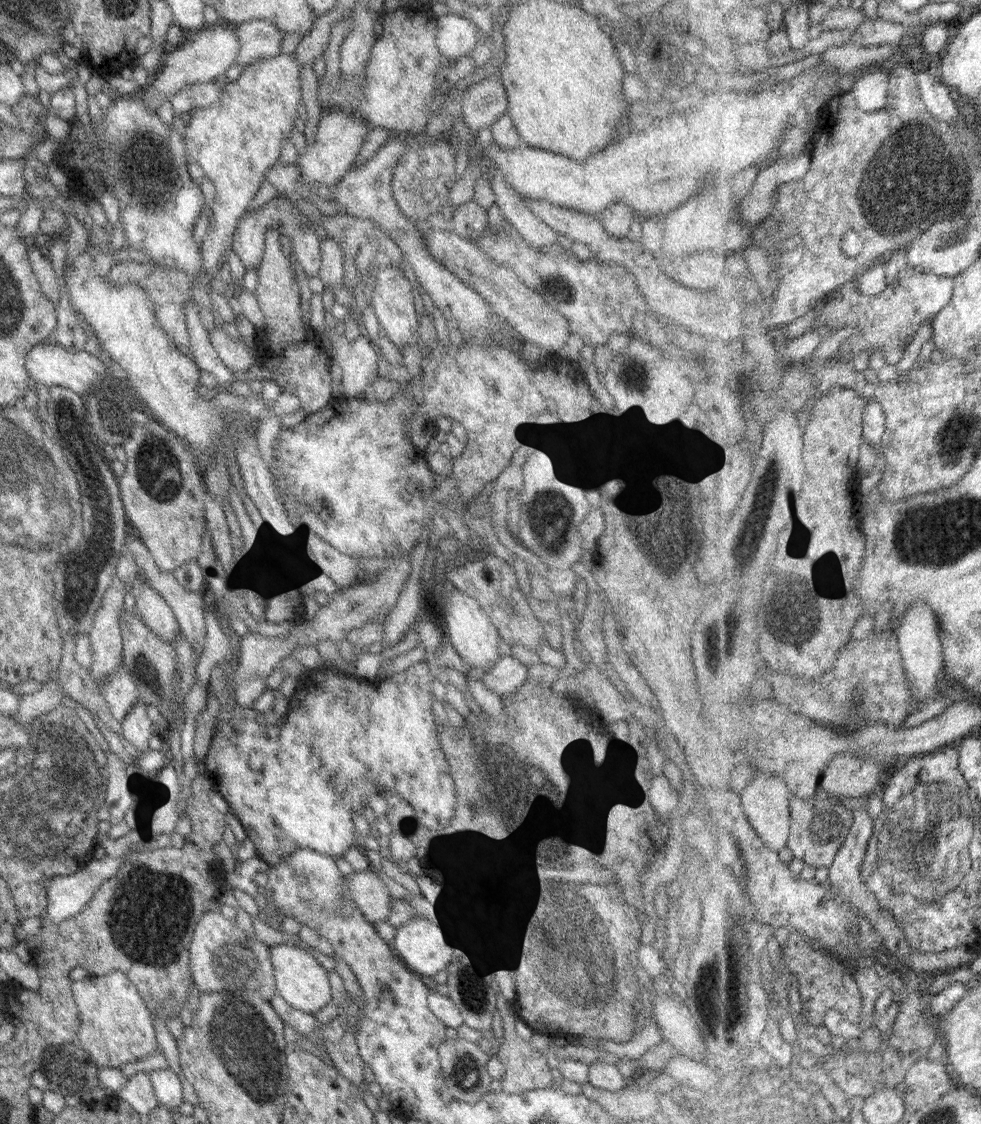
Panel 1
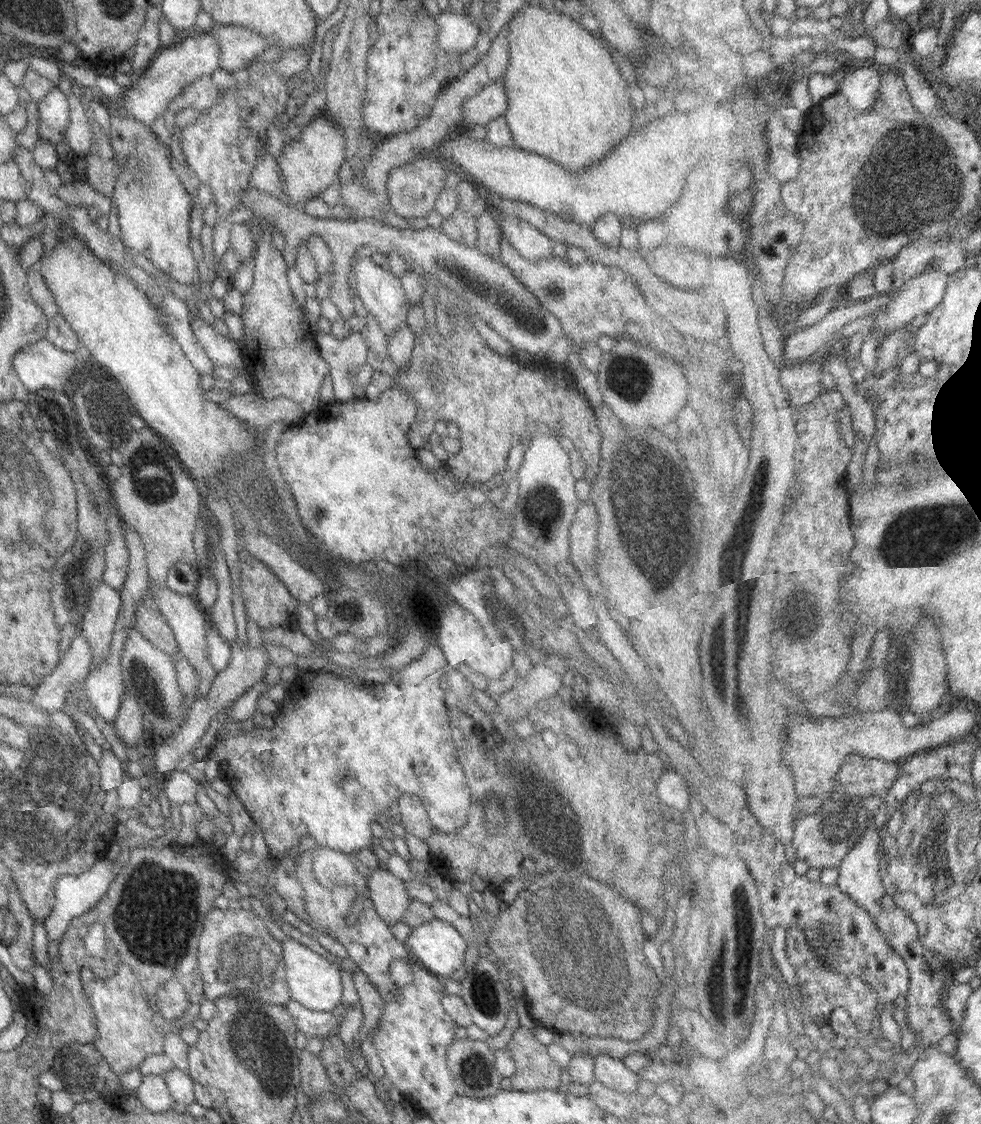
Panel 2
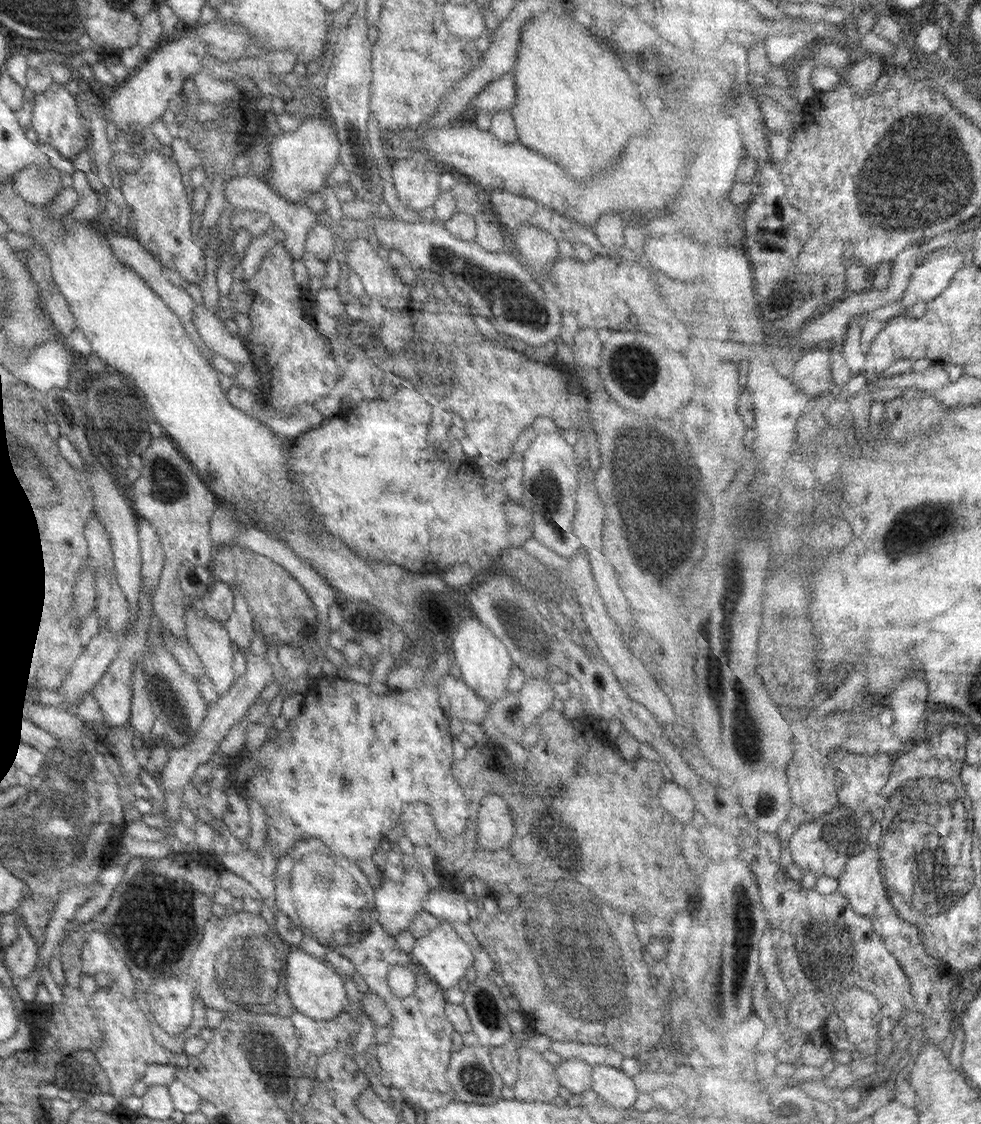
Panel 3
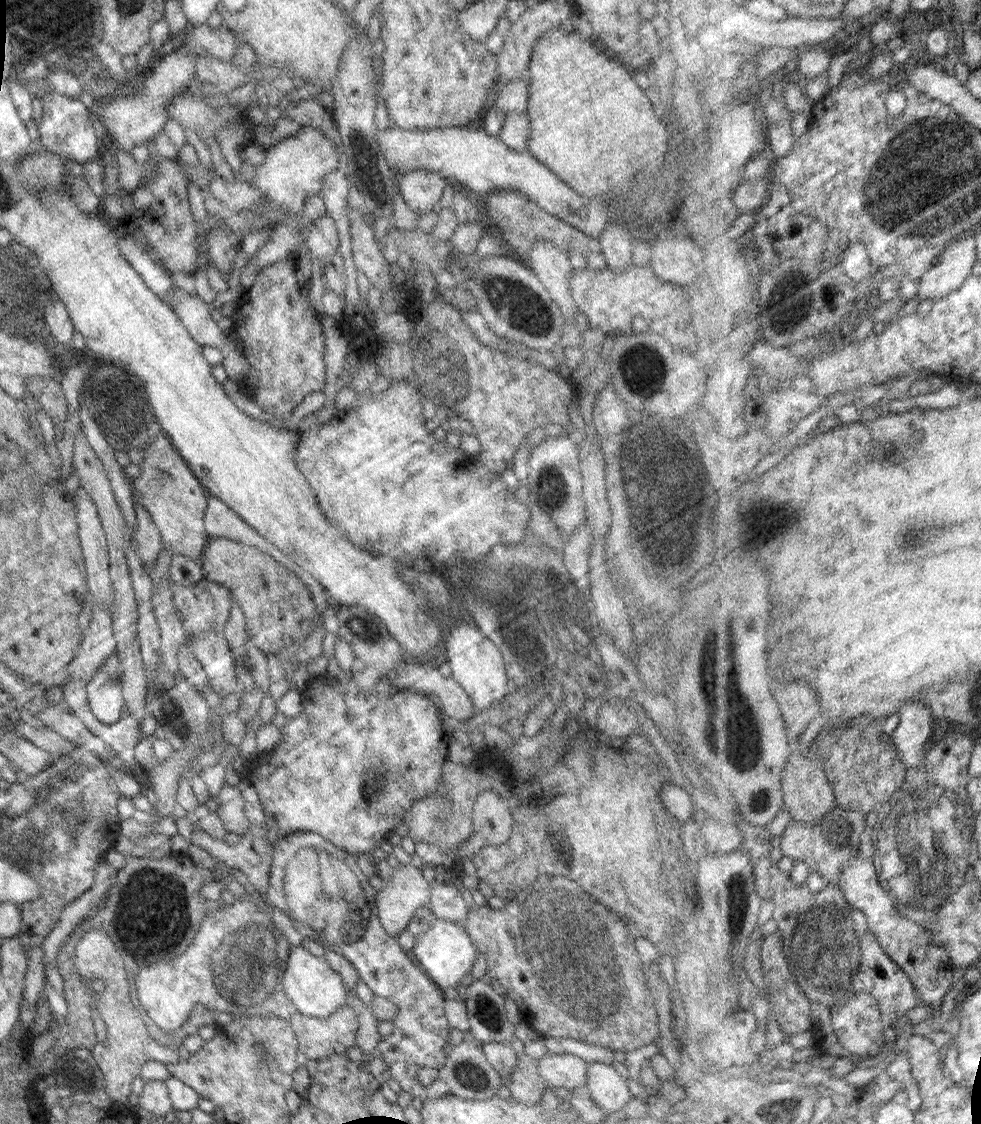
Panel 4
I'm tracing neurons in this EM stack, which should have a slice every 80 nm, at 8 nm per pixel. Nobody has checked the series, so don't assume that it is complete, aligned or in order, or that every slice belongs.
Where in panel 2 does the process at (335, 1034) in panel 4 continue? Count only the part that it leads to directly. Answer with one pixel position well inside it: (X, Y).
(313, 1025)

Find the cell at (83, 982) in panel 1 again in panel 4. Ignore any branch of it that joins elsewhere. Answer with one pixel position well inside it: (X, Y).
(120, 1057)

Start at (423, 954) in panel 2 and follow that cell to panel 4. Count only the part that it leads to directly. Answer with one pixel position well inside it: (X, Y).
(444, 952)

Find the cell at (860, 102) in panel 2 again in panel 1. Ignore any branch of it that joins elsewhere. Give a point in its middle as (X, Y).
(871, 92)

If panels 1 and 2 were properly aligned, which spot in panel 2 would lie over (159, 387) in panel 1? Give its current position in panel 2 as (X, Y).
(151, 389)

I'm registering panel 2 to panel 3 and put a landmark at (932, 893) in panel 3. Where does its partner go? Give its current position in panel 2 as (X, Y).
(934, 886)

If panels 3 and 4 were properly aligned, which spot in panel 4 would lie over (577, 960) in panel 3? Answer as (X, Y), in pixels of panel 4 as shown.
(571, 955)

